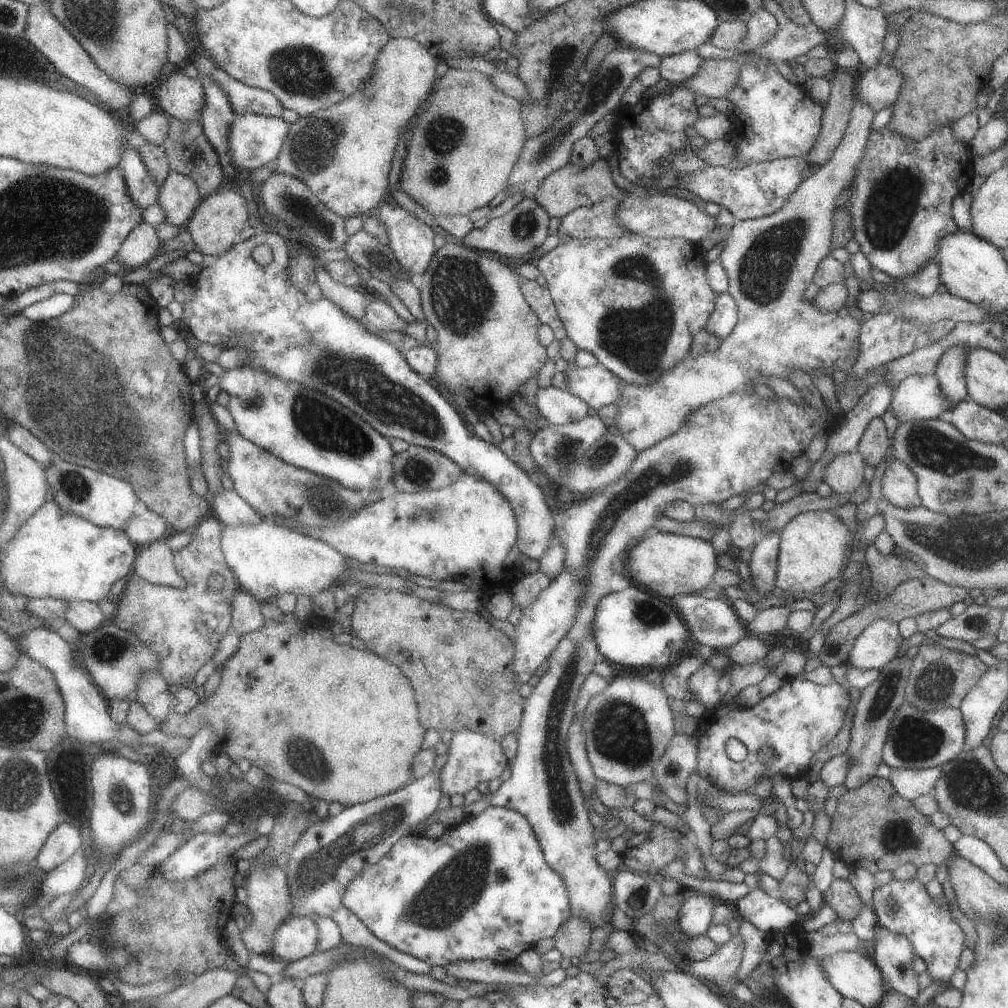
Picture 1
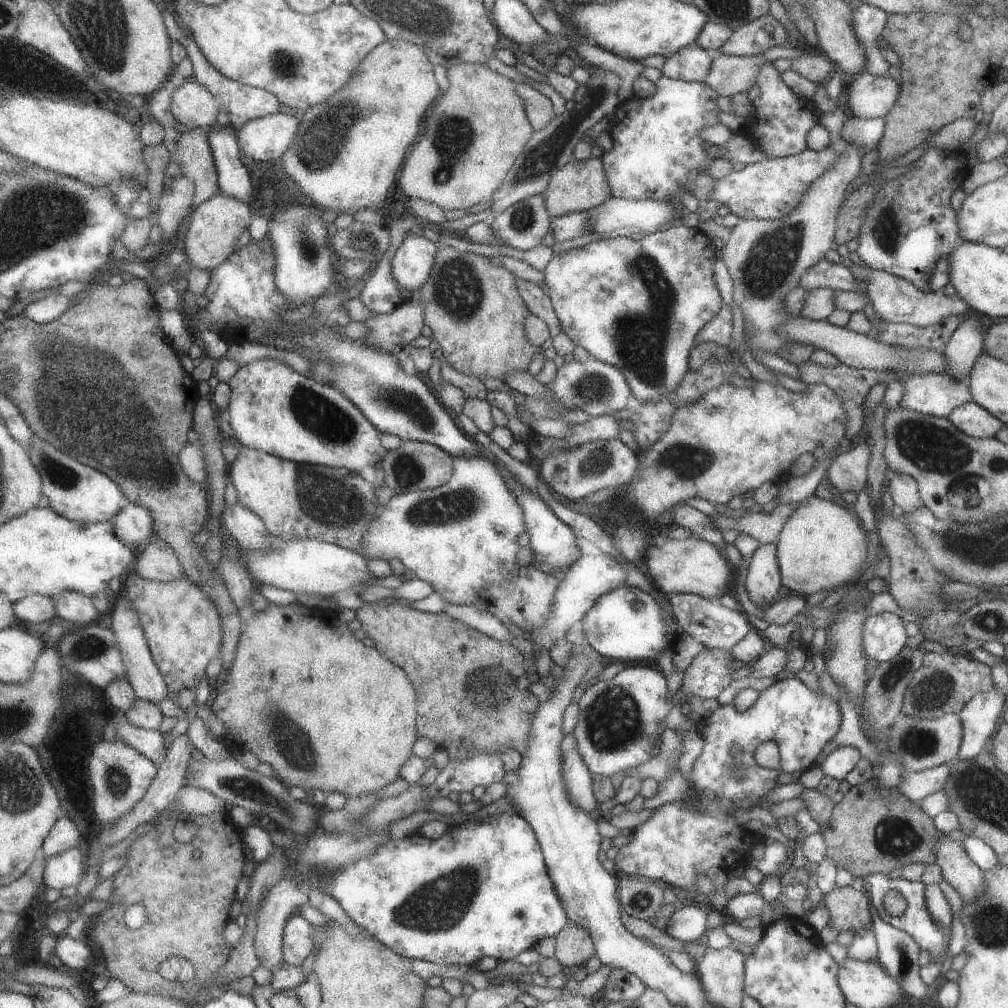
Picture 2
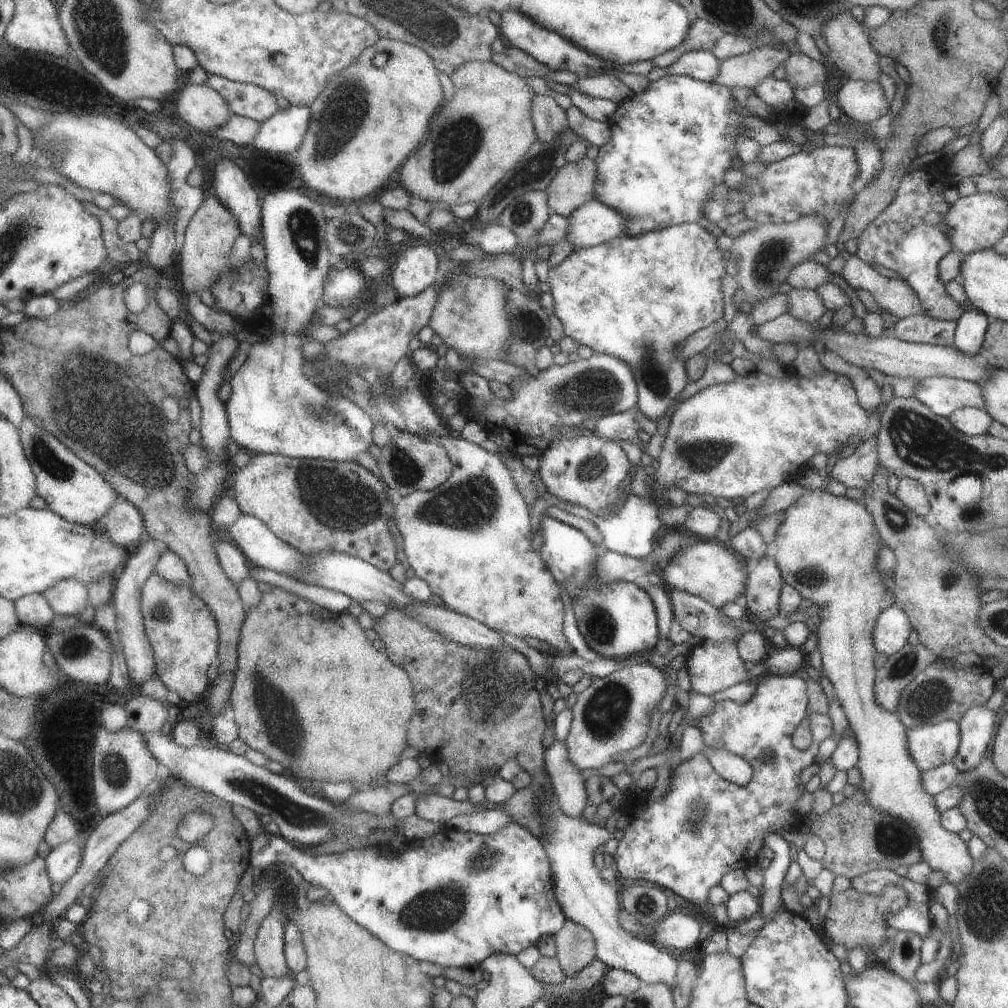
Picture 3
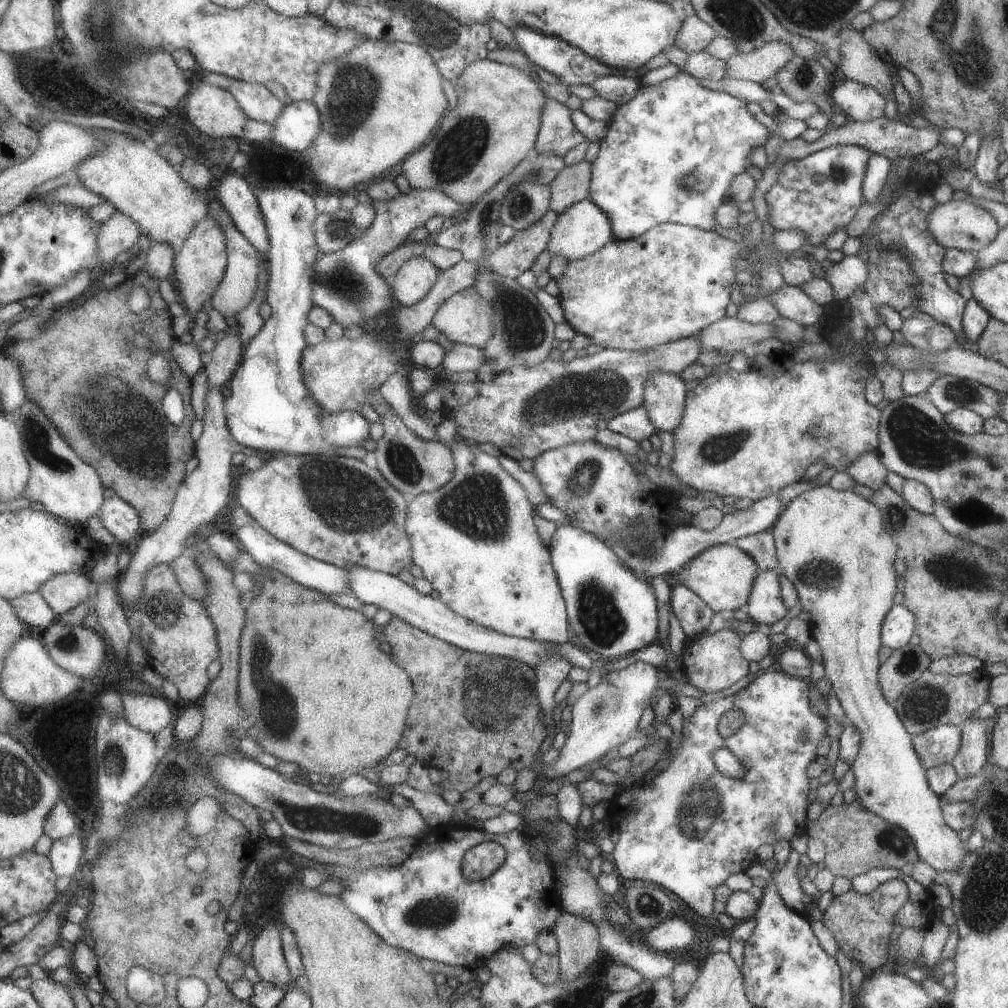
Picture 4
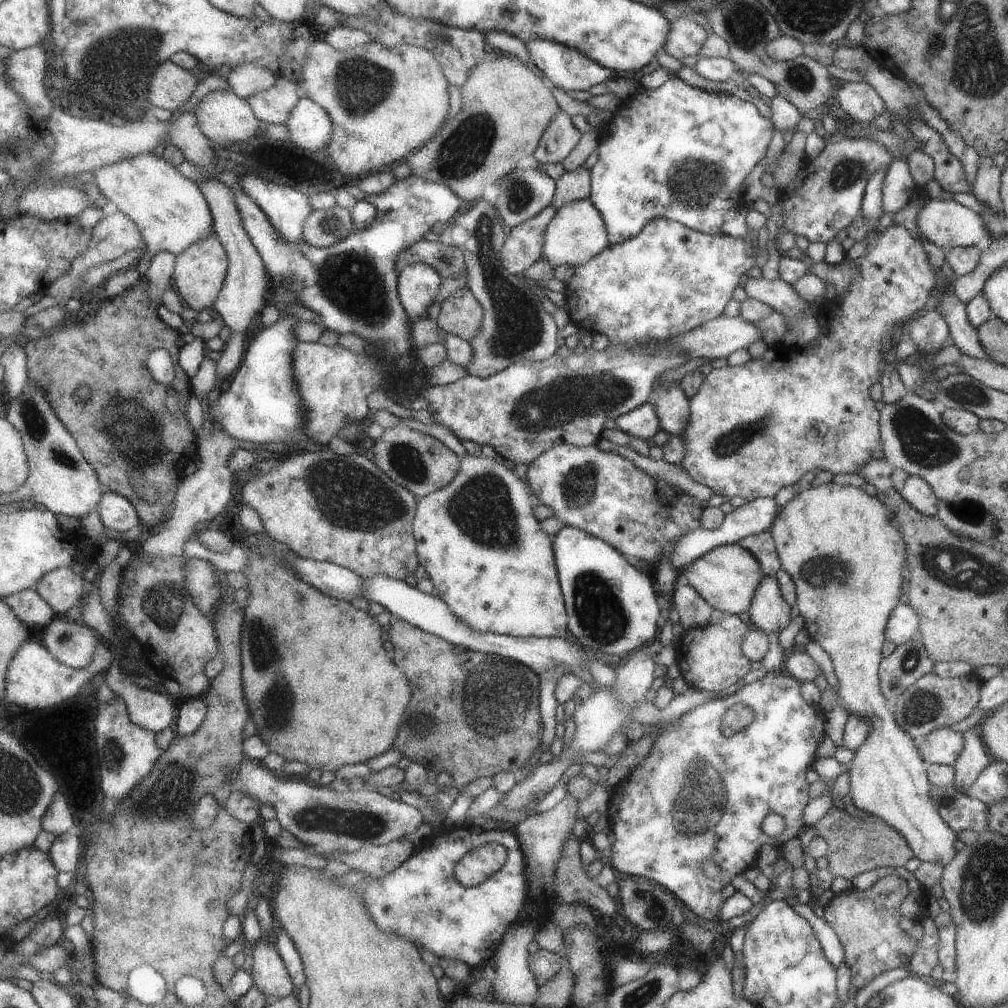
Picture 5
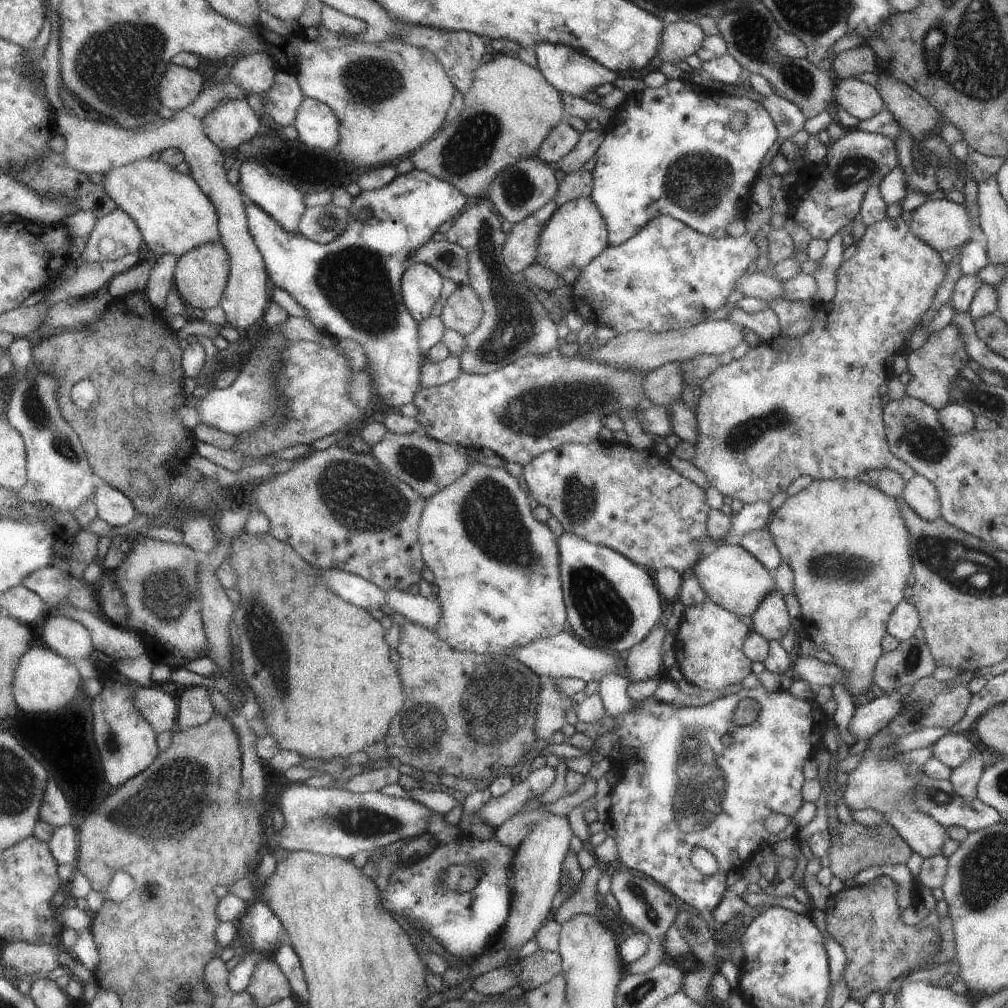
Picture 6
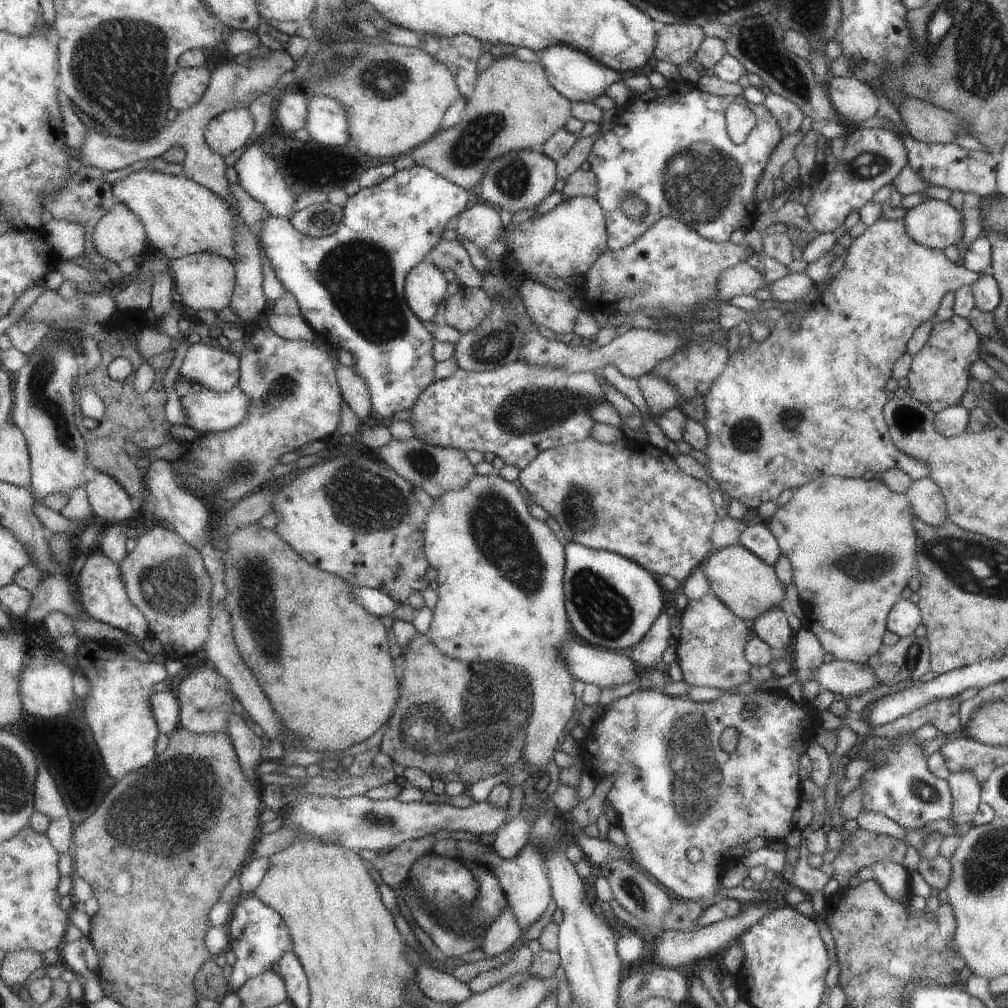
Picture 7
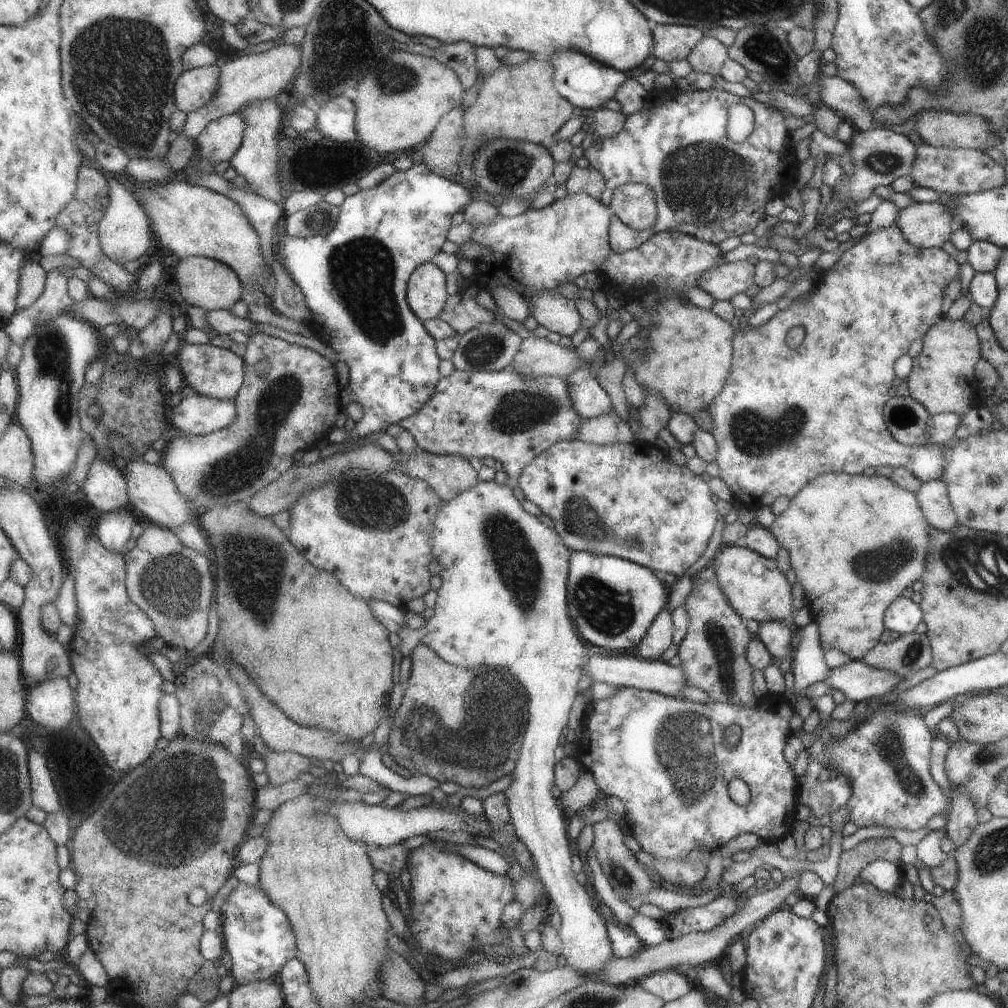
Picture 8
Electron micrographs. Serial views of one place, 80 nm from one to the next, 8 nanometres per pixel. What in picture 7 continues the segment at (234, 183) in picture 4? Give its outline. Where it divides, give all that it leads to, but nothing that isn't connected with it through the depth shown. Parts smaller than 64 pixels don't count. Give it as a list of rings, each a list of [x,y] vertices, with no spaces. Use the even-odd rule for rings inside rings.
[[[416,164],[411,168],[397,171],[391,178],[385,180],[381,184],[374,187],[362,188],[360,191],[349,197],[347,204],[344,206],[344,219],[341,221],[339,228],[332,234],[326,237],[312,237],[300,233],[287,217],[271,217],[264,225],[264,232],[262,233],[262,244],[265,247],[267,256],[271,264],[275,267],[279,280],[282,280],[284,287],[289,289],[298,300],[300,304],[302,315],[308,320],[308,323],[317,332],[319,340],[323,340],[330,344],[333,348],[344,348],[354,358],[353,371],[364,380],[368,390],[372,416],[381,420],[391,420],[397,412],[401,410],[413,410],[414,406],[418,404],[419,397],[428,389],[435,381],[435,364],[437,360],[434,357],[434,348],[436,345],[436,338],[434,334],[426,327],[424,323],[409,306],[406,299],[406,280],[410,276],[411,270],[418,264],[426,260],[430,253],[439,246],[443,241],[443,234],[447,230],[447,224],[459,216],[467,207],[473,204],[473,195],[471,190],[467,190],[454,182],[451,182],[443,175],[437,174],[434,170],[426,166]]]

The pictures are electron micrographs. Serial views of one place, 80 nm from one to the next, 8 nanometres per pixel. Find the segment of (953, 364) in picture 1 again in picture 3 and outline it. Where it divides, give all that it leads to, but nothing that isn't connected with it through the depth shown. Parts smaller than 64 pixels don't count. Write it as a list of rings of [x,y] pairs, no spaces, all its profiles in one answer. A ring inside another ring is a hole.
[[[967,309],[956,322],[951,348],[963,356],[978,356],[988,326],[986,316],[979,310]]]

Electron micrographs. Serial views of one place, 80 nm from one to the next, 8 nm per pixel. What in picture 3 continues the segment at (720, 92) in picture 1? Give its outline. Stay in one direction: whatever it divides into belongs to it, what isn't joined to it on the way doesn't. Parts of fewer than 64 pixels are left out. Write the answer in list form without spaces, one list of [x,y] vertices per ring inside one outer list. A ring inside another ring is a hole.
[[[763,46],[719,62],[719,70],[712,83],[732,92],[736,87],[754,90],[755,86],[772,74],[777,66],[784,65],[789,54],[783,47]]]

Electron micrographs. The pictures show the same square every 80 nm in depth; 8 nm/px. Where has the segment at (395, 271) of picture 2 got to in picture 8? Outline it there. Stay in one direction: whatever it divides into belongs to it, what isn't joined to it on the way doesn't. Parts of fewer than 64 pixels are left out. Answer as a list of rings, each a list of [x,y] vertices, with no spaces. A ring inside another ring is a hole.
[[[434,261],[419,266],[408,285],[408,302],[423,321],[438,317],[451,297],[445,286],[445,272]]]

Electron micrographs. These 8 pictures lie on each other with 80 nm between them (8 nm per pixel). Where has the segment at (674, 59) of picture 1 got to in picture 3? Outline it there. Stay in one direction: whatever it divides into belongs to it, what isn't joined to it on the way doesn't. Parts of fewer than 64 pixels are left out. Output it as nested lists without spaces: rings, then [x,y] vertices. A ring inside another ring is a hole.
[[[684,51],[675,62],[665,66],[667,75],[687,76],[699,81],[713,80],[719,70],[719,60],[715,59],[708,51]]]

